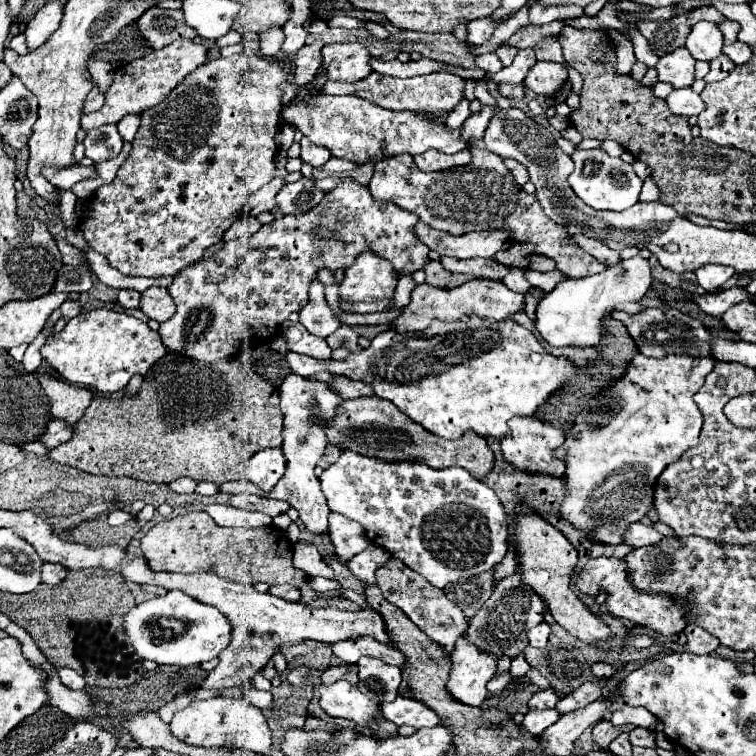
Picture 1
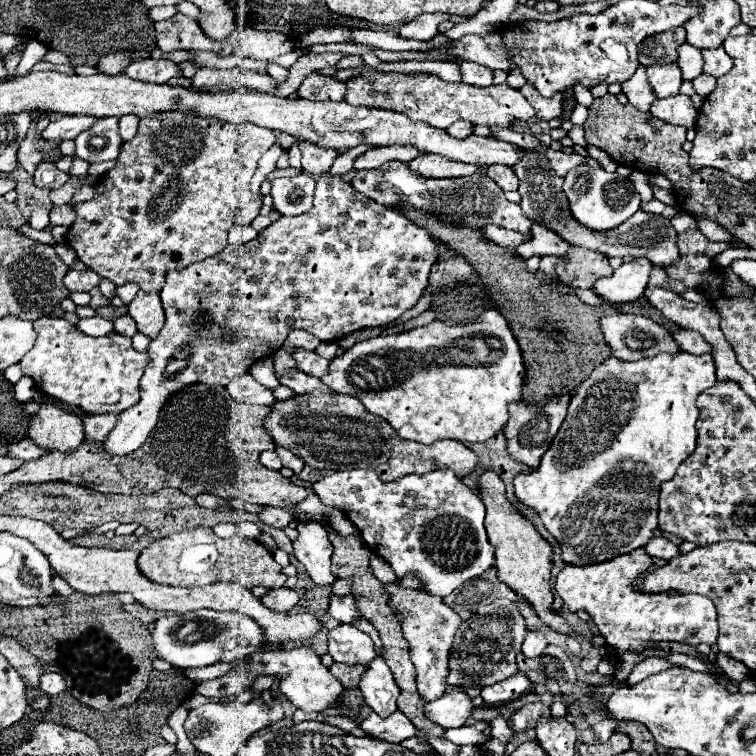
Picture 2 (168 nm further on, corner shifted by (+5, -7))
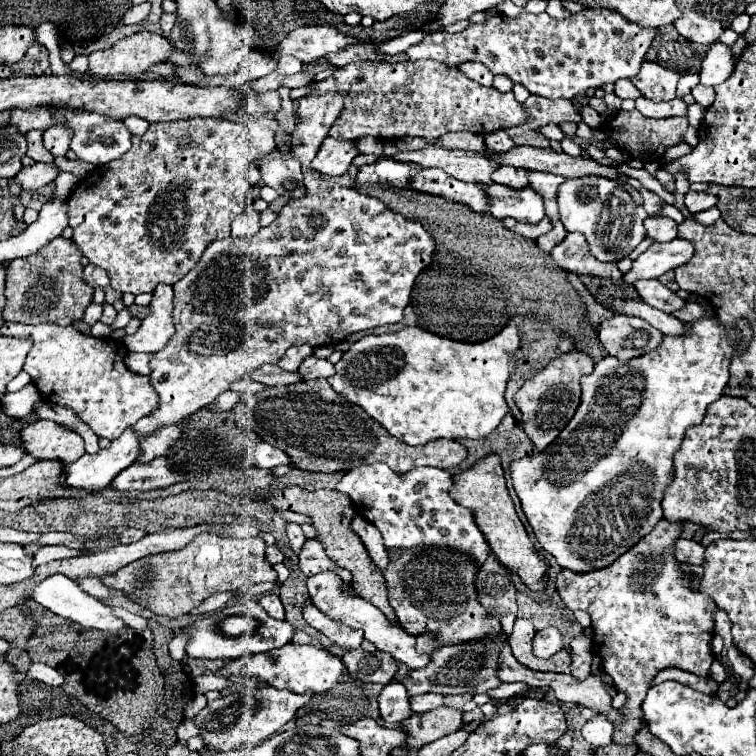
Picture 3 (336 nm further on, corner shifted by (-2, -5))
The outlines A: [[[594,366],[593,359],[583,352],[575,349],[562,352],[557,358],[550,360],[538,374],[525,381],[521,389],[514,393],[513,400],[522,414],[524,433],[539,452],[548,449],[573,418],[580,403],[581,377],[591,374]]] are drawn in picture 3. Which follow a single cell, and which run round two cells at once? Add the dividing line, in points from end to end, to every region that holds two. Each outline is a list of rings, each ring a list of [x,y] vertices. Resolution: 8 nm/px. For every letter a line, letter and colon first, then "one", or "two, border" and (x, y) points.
A: one

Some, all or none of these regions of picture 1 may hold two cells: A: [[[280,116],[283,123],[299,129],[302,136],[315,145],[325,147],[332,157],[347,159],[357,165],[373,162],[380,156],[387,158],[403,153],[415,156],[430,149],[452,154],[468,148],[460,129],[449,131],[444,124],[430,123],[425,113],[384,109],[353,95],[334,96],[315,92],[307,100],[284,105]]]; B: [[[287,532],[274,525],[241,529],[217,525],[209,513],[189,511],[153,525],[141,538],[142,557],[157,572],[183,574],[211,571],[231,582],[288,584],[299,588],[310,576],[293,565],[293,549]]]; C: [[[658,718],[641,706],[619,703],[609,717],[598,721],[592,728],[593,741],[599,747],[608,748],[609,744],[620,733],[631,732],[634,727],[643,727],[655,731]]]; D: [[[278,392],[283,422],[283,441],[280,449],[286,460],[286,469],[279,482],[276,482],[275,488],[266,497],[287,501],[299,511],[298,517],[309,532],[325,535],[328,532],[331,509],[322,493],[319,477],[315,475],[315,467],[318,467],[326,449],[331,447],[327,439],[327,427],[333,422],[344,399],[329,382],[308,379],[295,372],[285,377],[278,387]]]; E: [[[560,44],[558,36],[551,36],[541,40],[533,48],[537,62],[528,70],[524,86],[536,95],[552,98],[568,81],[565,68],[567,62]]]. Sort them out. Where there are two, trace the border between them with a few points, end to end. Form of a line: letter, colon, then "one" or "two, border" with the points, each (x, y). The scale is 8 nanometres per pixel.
A: one
B: one
C: two, border (609, 717), (609, 721), (612, 724), (630, 723), (634, 726)
D: one
E: two, border (537, 61), (554, 60), (564, 67)

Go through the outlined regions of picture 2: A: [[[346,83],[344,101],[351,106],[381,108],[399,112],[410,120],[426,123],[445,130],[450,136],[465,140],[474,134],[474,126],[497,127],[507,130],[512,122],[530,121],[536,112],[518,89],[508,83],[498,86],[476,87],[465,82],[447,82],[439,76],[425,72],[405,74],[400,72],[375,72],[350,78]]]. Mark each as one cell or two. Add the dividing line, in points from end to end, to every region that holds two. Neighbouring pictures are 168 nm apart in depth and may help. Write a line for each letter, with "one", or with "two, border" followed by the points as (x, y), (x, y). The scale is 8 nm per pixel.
A: two, border (474, 125), (467, 119), (456, 119), (444, 129)

